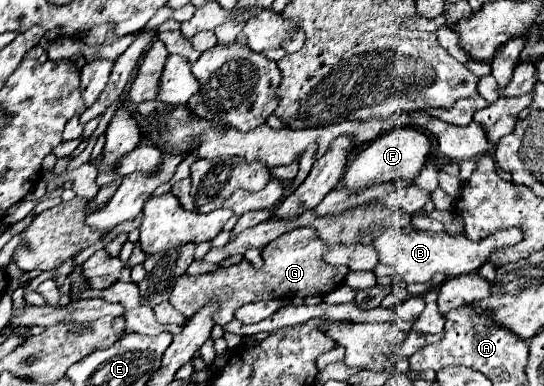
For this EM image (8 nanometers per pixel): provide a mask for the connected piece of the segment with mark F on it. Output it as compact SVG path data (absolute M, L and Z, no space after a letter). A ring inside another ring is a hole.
M397 127L391 129L387 135L381 135L379 139L367 143L367 149L361 149L355 159L347 165L347 171L343 175L343 183L347 189L365 189L375 183L395 181L395 179L409 179L413 181L415 175L423 169L427 157L431 151L429 137L413 127Z

